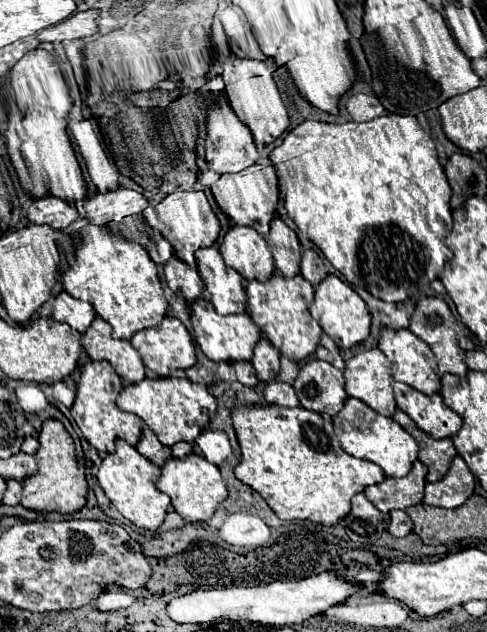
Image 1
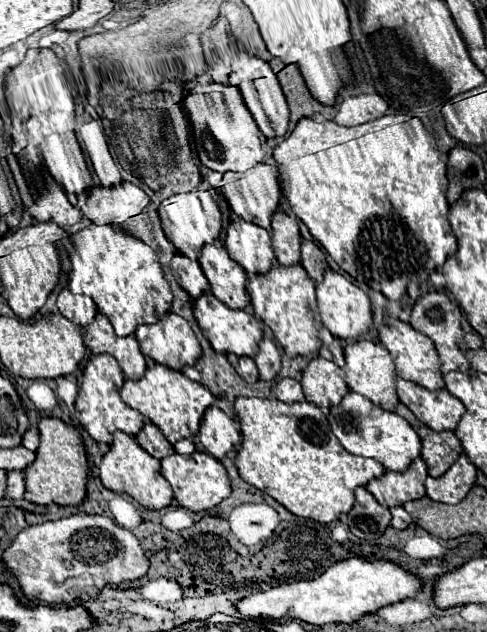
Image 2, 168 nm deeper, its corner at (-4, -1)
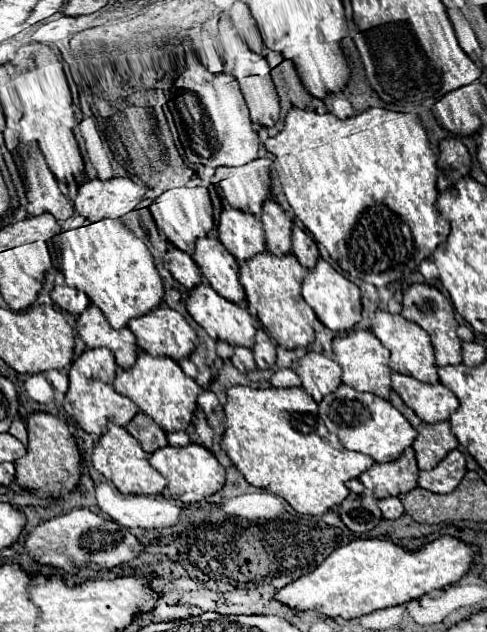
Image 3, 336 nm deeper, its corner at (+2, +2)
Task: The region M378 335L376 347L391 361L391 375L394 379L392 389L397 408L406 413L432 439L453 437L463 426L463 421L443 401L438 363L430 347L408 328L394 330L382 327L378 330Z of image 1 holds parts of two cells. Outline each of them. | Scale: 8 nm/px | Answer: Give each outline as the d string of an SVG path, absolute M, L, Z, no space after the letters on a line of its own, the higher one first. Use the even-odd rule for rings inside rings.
M382 327L378 330L378 335L376 347L391 361L391 375L393 375L394 382L405 383L424 395L434 395L440 392L442 384L438 375L437 359L427 343L412 334L408 328L394 330Z
M393 382L398 409L406 413L432 439L450 438L461 429L463 421L443 401L441 392L424 395L405 383Z

